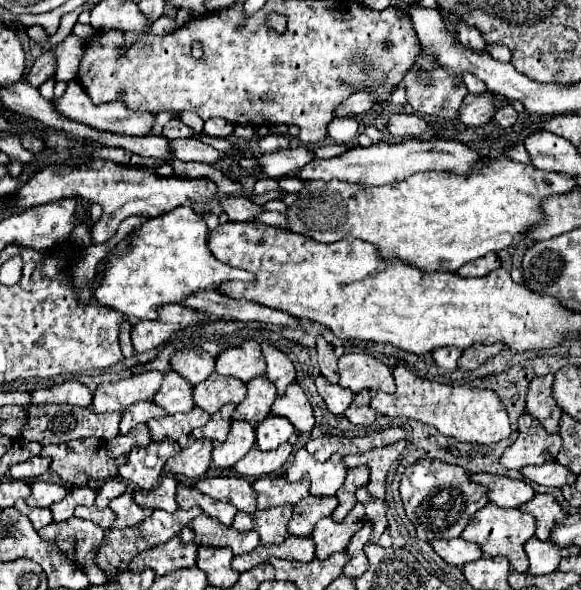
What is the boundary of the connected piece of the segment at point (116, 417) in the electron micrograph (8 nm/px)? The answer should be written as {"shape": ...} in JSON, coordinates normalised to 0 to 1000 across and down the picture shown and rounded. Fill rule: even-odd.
{"shape":[[[100,685],[100,688],[48,688],[41,692],[45,698],[72,698],[69,705],[48,705],[45,719],[34,732],[38,746],[59,746],[69,749],[72,756],[79,753],[107,753],[107,749],[120,749],[120,746],[134,746],[134,742],[200,742],[203,739],[203,719],[210,702],[200,698],[186,698],[186,702],[165,702],[162,695],[151,692],[138,692],[138,688],[117,688],[117,685]]]}

